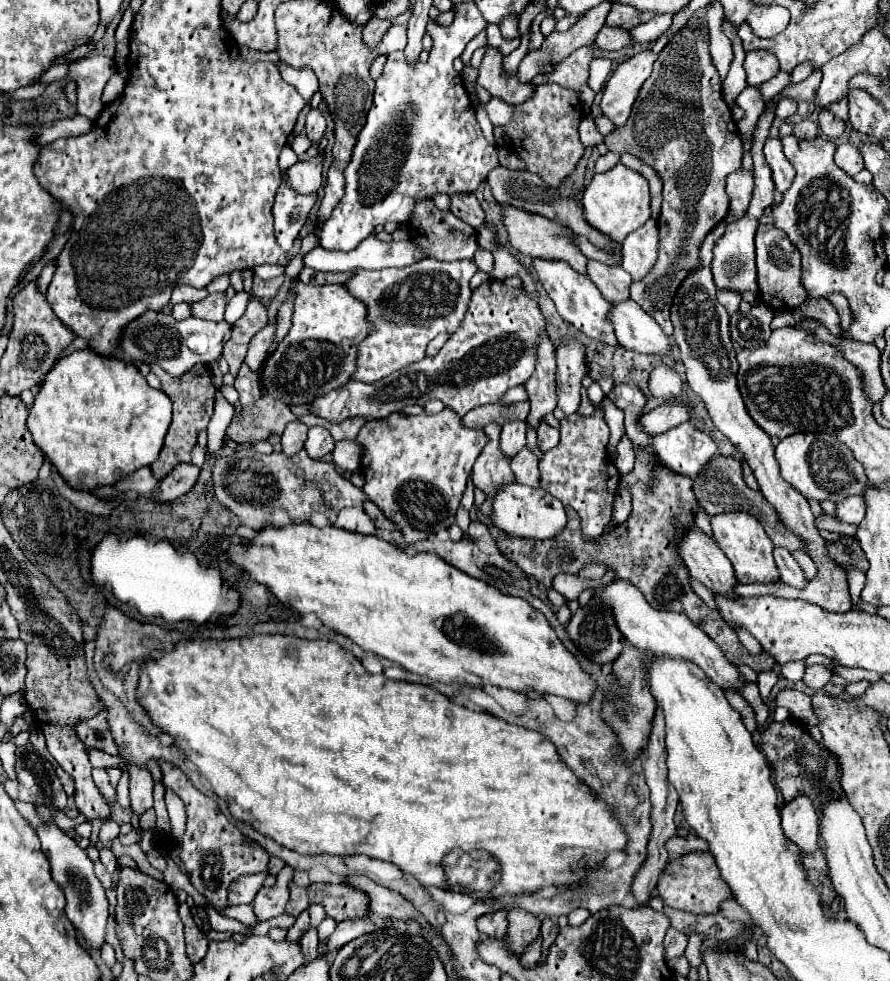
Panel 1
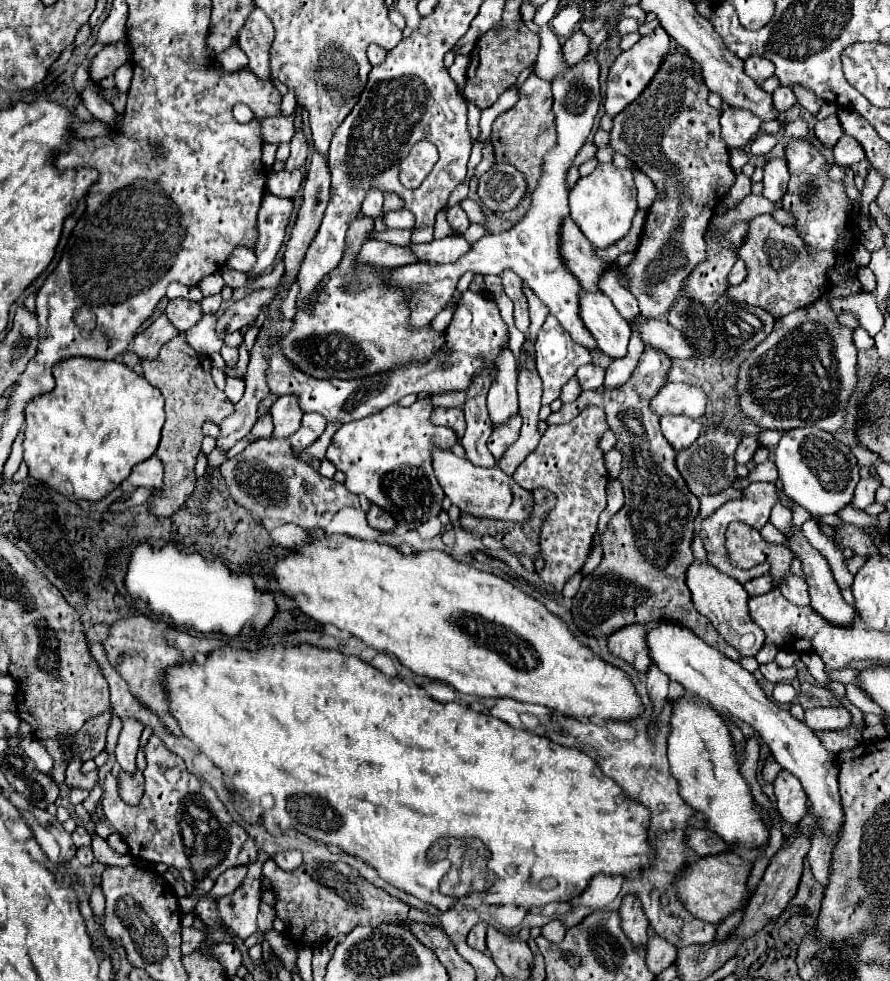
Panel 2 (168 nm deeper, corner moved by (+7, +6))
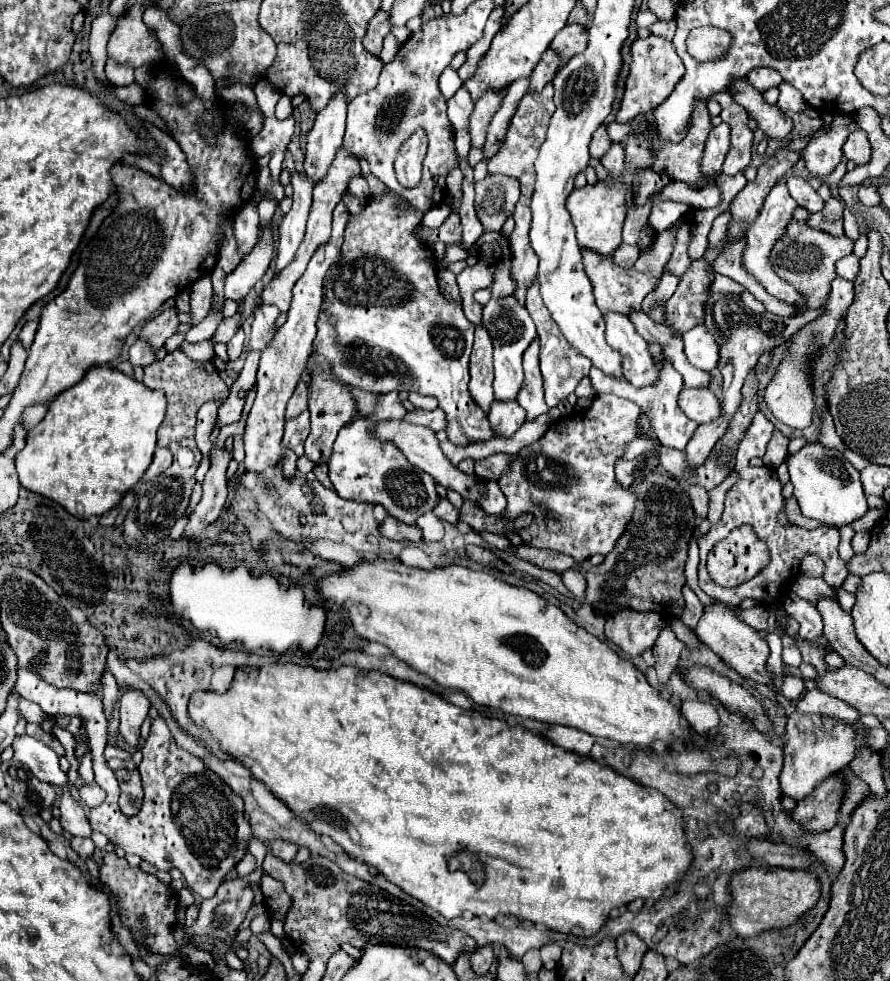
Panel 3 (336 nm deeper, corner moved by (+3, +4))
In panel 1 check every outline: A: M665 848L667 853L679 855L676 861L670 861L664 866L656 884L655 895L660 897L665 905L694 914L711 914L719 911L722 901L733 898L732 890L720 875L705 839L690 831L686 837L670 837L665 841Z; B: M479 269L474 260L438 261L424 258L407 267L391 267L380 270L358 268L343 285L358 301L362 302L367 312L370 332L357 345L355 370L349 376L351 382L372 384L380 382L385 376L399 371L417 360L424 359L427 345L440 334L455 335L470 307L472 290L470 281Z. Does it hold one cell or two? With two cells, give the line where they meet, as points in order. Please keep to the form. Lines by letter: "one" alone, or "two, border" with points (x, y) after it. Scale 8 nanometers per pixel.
A: two, border (708, 850), (690, 851), (679, 856)
B: one

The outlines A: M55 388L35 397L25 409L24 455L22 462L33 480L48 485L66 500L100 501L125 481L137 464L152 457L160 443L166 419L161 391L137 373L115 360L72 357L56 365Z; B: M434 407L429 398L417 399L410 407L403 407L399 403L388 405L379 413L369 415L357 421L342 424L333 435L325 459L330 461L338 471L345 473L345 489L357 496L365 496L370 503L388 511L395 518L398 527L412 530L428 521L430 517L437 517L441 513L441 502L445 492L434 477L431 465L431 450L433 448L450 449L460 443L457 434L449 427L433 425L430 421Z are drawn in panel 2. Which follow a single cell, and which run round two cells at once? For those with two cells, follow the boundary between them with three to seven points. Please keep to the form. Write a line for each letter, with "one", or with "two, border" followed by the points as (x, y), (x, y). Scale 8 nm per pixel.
A: one
B: one

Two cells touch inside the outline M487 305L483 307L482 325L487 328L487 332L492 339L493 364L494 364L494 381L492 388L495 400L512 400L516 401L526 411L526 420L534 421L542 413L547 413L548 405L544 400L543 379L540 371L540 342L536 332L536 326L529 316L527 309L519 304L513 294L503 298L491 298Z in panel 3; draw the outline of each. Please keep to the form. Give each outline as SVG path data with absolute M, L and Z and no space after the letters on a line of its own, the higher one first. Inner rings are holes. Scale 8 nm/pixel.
M513 294L503 298L491 298L487 305L483 307L482 325L487 328L487 332L492 339L494 381L492 388L495 400L517 400L518 391L524 381L522 358L525 350L535 336L537 336L536 326L529 316L527 309L519 304Z
M535 336L522 358L524 381L518 391L516 402L526 411L526 420L534 421L542 413L547 413L544 400L543 379L540 371L540 342Z

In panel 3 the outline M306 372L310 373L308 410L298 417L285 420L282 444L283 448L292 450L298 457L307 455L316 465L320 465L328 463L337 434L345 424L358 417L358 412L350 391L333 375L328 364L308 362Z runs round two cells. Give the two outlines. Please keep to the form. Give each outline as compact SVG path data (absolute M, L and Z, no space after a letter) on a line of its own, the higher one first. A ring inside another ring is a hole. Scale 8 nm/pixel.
M308 362L306 372L310 373L308 400L310 433L304 443L304 455L307 455L316 465L320 465L328 463L337 434L345 424L358 417L358 412L350 391L344 387L342 382L338 381L336 375L333 375L328 364Z
M303 411L298 417L285 420L285 432L283 435L283 448L295 452L298 457L304 455L304 443L310 433L310 412Z

